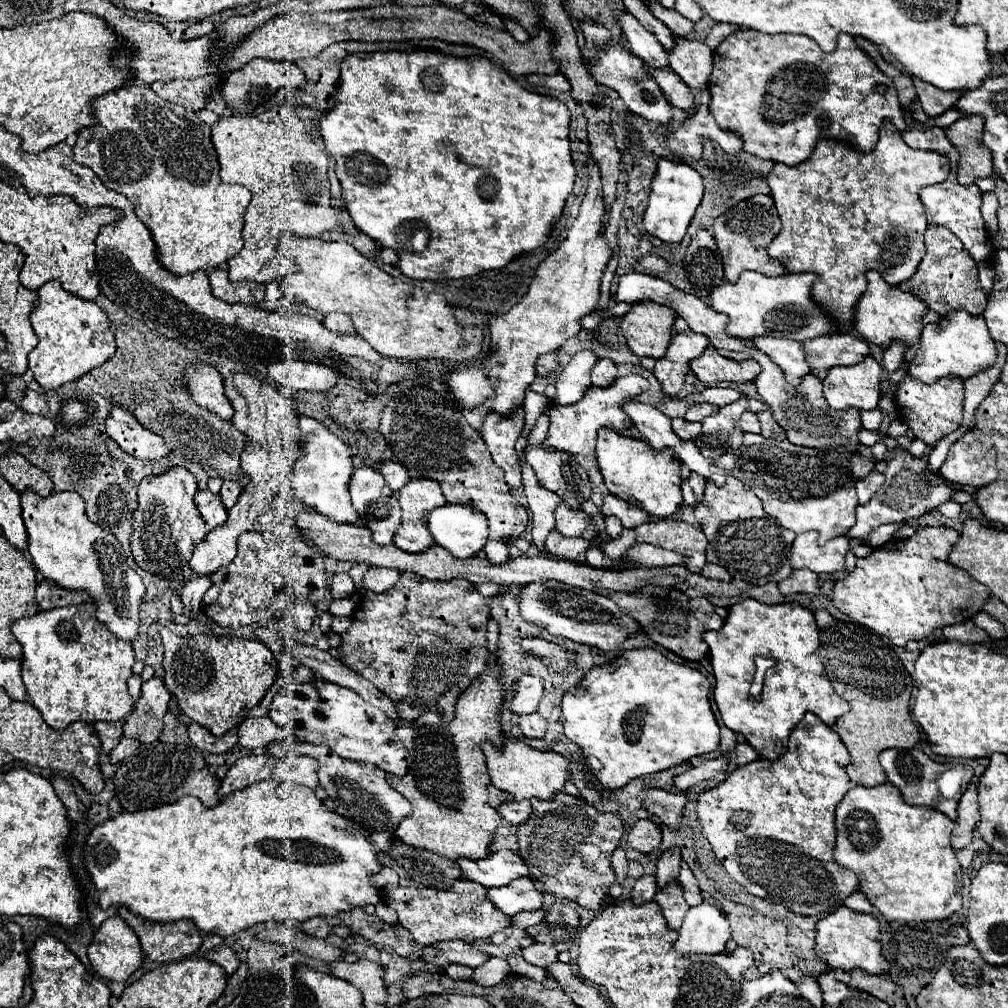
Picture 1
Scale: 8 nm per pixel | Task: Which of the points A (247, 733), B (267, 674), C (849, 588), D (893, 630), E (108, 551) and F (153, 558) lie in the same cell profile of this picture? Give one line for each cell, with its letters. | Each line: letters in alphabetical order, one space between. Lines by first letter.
A
B
C D
E
F

